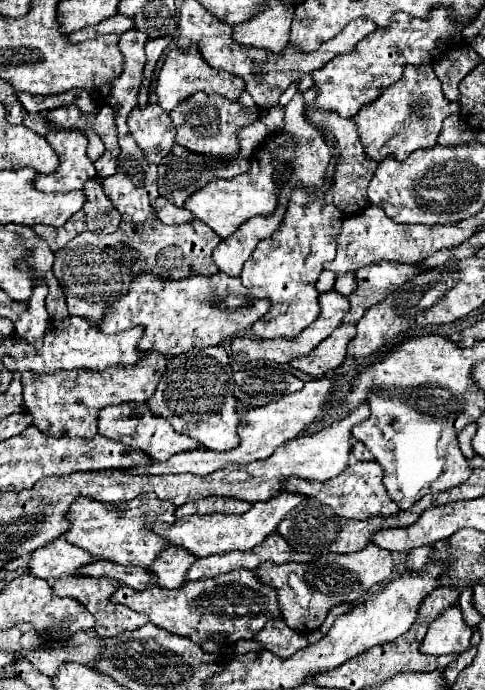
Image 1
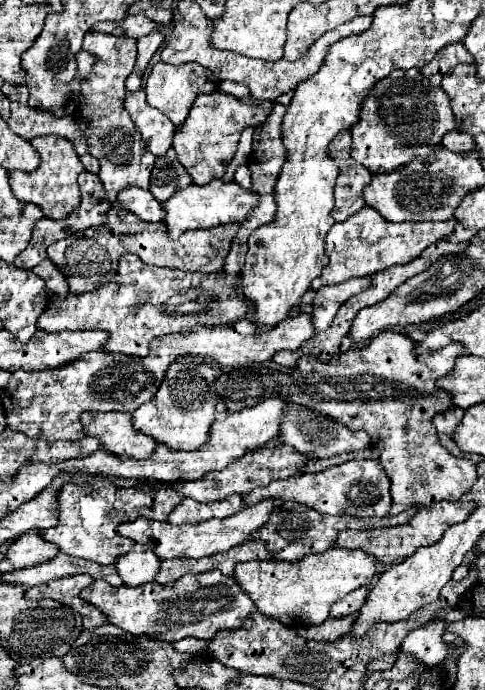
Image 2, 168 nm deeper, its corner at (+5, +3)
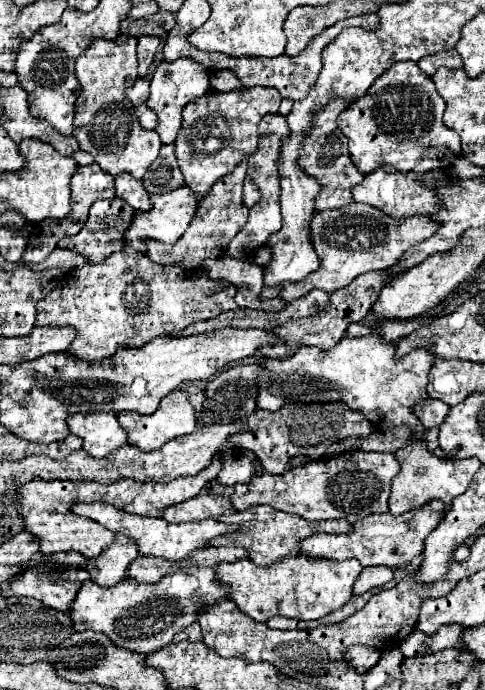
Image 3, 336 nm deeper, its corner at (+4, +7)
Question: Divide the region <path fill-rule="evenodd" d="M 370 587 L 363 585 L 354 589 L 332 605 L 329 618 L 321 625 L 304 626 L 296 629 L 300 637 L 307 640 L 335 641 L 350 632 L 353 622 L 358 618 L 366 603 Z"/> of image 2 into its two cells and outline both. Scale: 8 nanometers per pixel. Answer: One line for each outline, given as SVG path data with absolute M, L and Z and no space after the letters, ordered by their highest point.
M363 585L354 589L332 605L330 616L336 618L347 617L347 615L352 615L354 611L361 610L363 604L366 603L366 597L368 597L370 587Z
M357 610L352 615L347 615L347 617L342 618L329 616L323 624L318 626L304 626L296 629L296 633L307 640L335 641L342 635L350 632L351 626L356 618L358 618L359 613L360 610Z

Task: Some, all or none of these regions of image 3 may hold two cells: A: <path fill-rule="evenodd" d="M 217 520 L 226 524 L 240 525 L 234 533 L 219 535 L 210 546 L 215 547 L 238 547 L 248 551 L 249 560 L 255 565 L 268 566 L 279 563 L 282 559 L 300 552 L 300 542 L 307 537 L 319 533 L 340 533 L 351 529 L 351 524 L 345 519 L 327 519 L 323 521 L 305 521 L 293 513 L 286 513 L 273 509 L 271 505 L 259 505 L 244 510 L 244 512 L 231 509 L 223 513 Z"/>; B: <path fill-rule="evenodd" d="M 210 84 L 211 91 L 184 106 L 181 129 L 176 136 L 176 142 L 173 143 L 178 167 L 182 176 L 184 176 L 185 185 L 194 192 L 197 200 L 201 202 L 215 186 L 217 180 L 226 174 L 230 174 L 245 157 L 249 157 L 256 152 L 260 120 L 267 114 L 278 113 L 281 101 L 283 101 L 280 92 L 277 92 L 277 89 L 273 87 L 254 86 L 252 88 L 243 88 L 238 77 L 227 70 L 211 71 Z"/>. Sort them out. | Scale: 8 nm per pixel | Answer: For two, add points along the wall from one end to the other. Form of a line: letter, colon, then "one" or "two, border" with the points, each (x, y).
A: one
B: two, border (242, 88), (237, 88), (230, 92), (214, 89), (211, 91)

